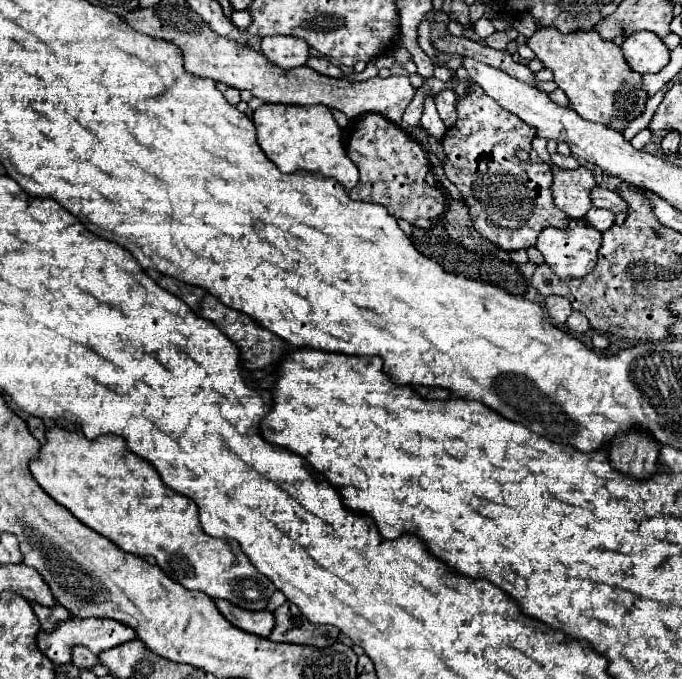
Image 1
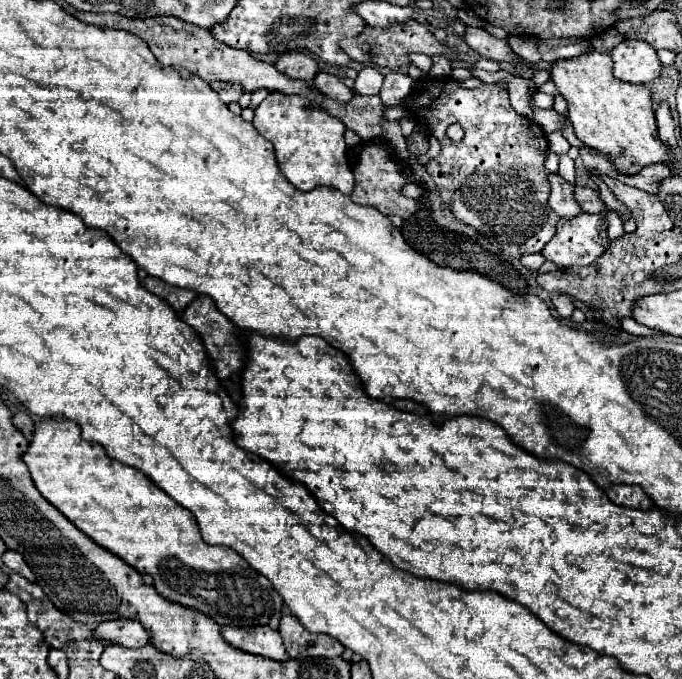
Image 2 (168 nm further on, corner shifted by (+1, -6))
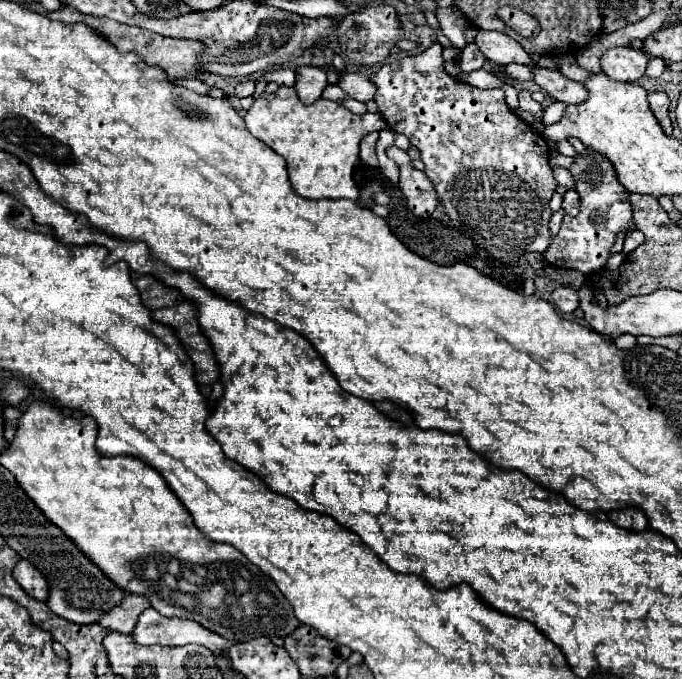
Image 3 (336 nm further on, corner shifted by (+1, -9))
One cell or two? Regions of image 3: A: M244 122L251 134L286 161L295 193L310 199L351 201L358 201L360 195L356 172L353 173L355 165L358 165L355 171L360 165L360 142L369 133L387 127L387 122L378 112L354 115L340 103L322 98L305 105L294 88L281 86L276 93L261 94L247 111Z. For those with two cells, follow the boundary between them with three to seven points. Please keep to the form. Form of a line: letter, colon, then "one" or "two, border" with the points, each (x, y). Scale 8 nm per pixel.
A: one

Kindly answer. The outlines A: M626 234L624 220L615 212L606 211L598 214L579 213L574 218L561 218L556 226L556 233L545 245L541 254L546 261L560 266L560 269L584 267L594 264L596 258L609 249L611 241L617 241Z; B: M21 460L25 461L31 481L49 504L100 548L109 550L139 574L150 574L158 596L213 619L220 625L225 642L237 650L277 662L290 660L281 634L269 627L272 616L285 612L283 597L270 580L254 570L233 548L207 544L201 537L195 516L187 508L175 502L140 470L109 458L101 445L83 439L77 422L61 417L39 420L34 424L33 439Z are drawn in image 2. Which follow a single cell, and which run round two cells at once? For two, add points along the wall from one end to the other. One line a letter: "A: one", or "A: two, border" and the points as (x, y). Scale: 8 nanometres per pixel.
A: two, border (606, 213), (607, 234), (611, 240)
B: two, border (268, 625), (222, 625), (220, 627)

